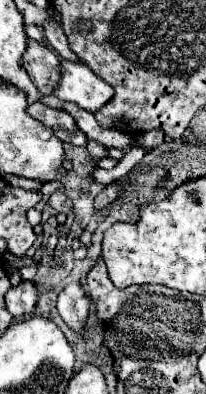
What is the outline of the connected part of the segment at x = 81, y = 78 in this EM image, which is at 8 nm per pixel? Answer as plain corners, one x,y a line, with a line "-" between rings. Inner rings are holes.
65,60
61,62
61,84
55,90
55,96
95,114
99,108
103,108
103,104
107,104
107,100
111,100
113,88
87,64

